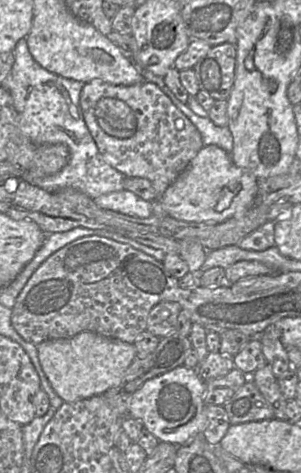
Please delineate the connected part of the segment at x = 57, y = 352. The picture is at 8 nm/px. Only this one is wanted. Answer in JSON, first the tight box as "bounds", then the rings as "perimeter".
{"bounds":[37,331,136,402],"perimeter":[[[84,331],[67,339],[47,340],[37,345],[38,357],[50,385],[64,402],[103,395],[117,386],[136,358],[133,343]]]}

